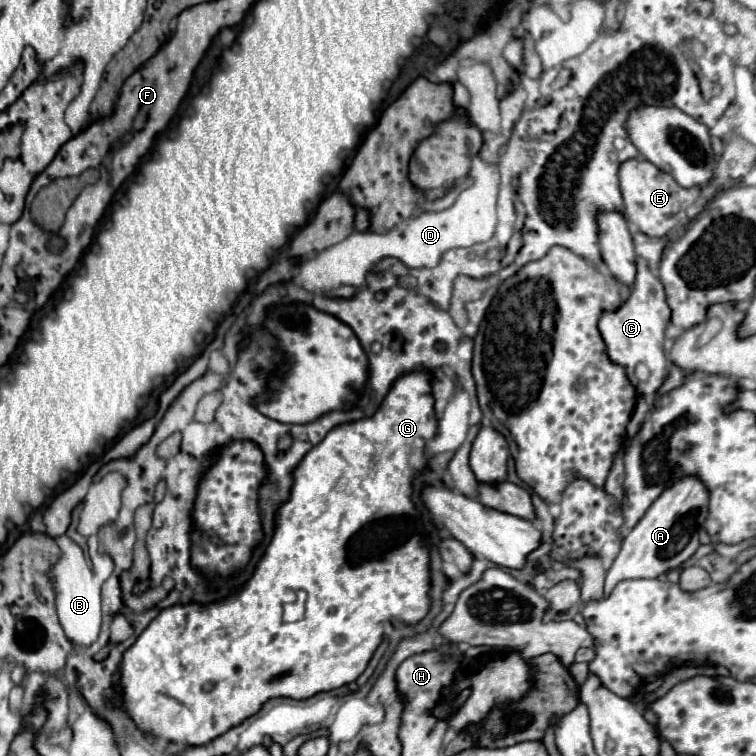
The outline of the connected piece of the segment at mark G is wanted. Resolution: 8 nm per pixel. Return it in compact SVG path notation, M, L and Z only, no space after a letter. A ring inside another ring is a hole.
M408 372L392 384L388 396L382 400L380 408L374 416L362 418L356 422L346 422L334 426L326 438L316 444L292 470L292 488L286 502L280 504L276 518L274 518L274 532L272 538L254 566L252 576L248 582L234 590L224 600L212 602L212 604L200 604L200 602L188 602L188 604L174 604L172 608L160 610L160 614L148 624L148 628L138 636L138 640L124 652L124 658L120 662L120 674L122 674L122 688L124 688L124 706L136 726L140 730L152 730L154 736L162 736L168 742L178 742L186 746L204 746L210 740L218 738L220 734L228 732L230 728L242 724L246 718L260 712L264 702L272 698L292 698L292 700L304 700L318 692L328 692L340 686L346 686L354 682L372 660L376 648L384 640L384 624L418 624L428 612L430 612L430 552L428 548L420 548L422 540L418 538L418 508L412 502L412 480L426 470L428 454L426 444L436 436L436 416L434 416L434 398L430 392L430 376L428 372ZM286 590L304 590L308 594L306 598L306 616L300 622L286 624L282 622L282 604L286 602Z

